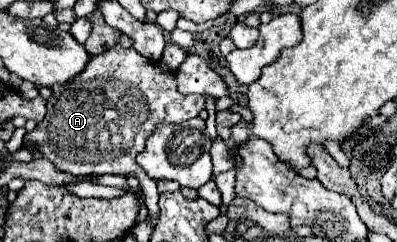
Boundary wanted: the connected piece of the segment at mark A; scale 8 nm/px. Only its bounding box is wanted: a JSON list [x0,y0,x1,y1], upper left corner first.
[24,45,204,223]

